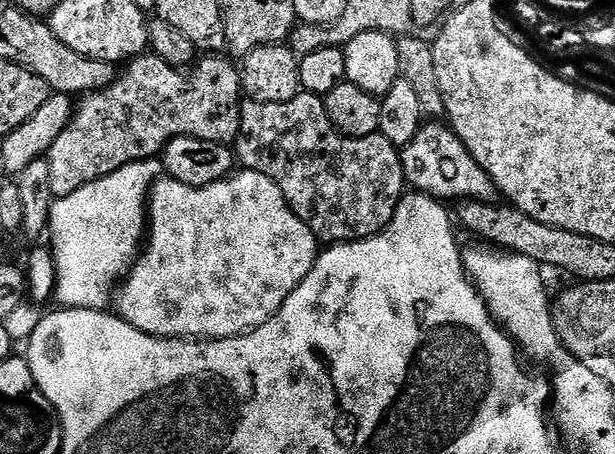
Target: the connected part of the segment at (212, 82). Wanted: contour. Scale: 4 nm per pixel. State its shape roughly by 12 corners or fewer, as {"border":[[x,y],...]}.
{"border":[[137,55],[46,156],[61,199],[171,139],[240,136],[236,63]]}

